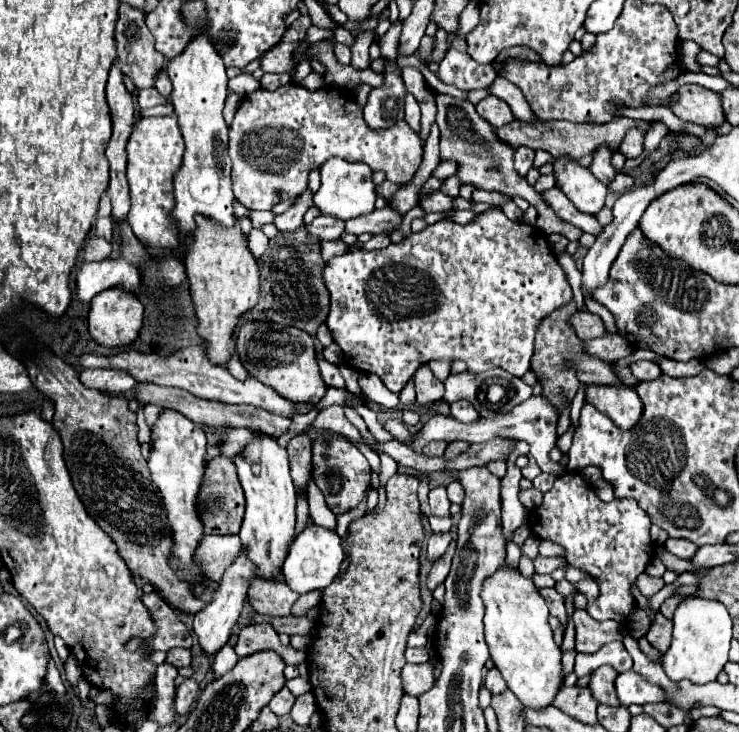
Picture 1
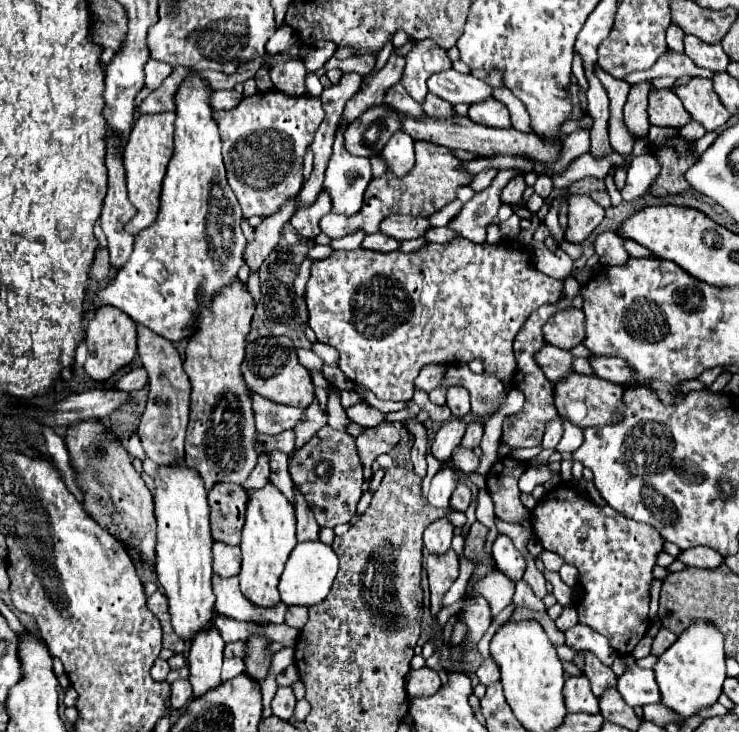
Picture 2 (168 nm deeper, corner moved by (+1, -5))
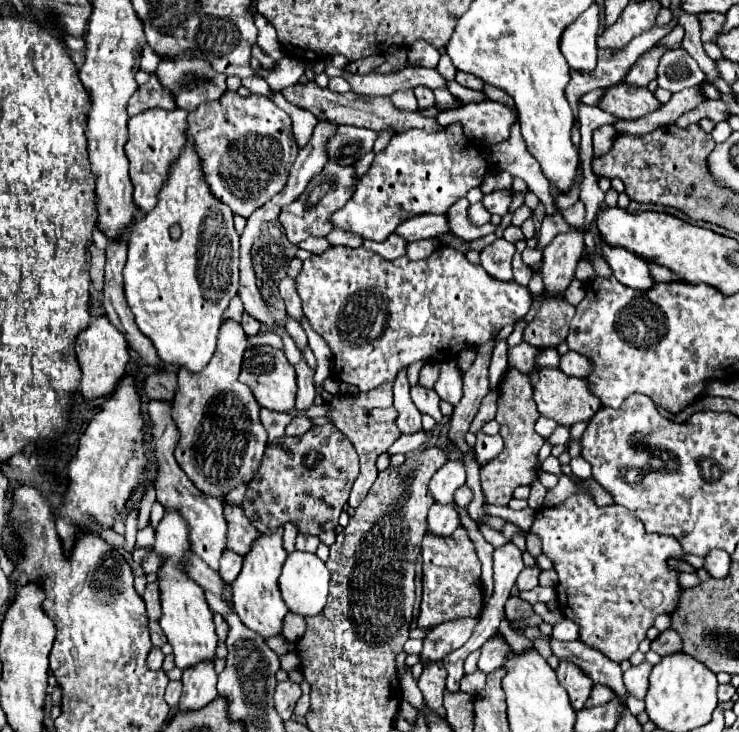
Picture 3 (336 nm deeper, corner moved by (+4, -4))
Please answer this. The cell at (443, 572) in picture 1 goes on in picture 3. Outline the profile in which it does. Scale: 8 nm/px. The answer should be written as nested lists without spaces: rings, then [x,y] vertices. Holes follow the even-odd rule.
[[[458,526],[454,534],[444,538],[426,534],[422,540],[422,604],[416,620],[418,628],[430,630],[448,620],[478,618],[484,608],[480,572],[480,560],[464,526]]]

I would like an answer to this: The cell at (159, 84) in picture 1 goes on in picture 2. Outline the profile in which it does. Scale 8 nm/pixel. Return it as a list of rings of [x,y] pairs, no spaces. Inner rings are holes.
[[[149,59],[145,65],[145,87],[155,91],[169,77],[169,73],[171,73],[169,65],[155,61],[155,59]]]

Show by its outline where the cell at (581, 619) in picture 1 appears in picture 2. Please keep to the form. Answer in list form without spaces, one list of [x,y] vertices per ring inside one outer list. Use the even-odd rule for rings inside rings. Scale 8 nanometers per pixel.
[[[581,651],[585,655],[585,677],[591,681],[591,689],[595,693],[595,697],[601,697],[601,693],[609,687],[615,685],[617,675],[611,671],[611,667],[605,667],[601,661],[597,661],[597,657],[591,651]]]

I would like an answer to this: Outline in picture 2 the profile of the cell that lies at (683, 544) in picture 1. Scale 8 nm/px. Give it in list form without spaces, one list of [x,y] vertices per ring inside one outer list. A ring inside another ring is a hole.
[[[691,547],[679,553],[677,557],[681,563],[685,563],[687,567],[701,567],[701,569],[715,569],[717,565],[721,565],[723,557],[713,551],[711,547]]]

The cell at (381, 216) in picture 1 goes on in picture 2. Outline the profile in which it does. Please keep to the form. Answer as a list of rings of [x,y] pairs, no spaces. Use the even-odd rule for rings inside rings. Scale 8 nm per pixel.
[[[389,215],[379,225],[381,233],[385,233],[387,237],[393,237],[397,241],[423,237],[423,233],[427,229],[429,229],[429,221],[427,219],[409,217],[409,215]]]

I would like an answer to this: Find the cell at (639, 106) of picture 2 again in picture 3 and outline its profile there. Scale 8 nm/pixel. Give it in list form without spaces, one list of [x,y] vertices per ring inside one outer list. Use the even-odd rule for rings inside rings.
[[[654,46],[650,48],[650,52],[646,52],[646,56],[638,58],[638,62],[630,68],[628,76],[626,76],[626,84],[630,86],[648,86],[650,80],[656,78],[656,68],[658,68],[658,62],[662,58],[662,54],[668,50],[668,46]]]

